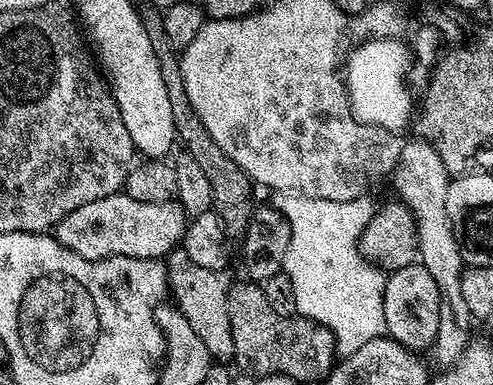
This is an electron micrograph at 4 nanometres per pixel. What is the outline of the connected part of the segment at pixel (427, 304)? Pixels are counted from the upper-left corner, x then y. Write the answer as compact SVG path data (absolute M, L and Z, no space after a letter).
M413 262L410 266L391 273L385 282L384 298L387 335L404 348L431 349L436 343L440 325L442 297L440 287L434 282L434 278L430 278L430 270L426 270L419 262Z

